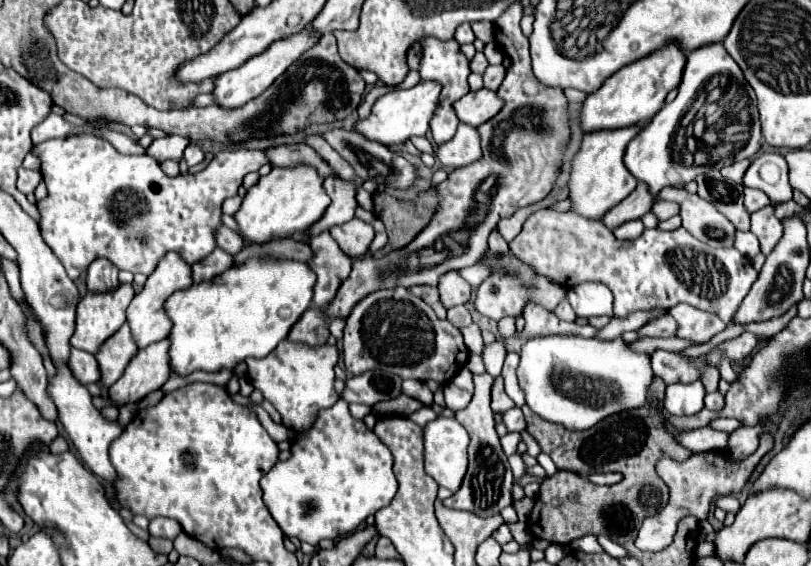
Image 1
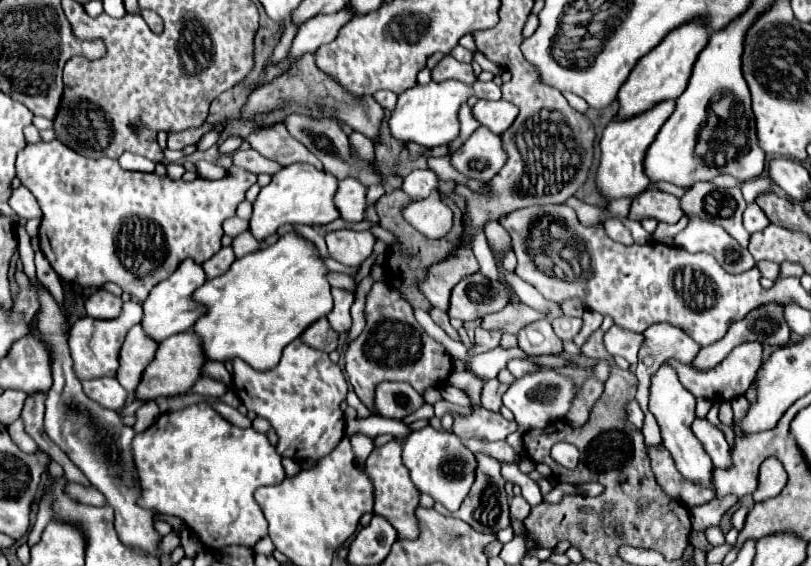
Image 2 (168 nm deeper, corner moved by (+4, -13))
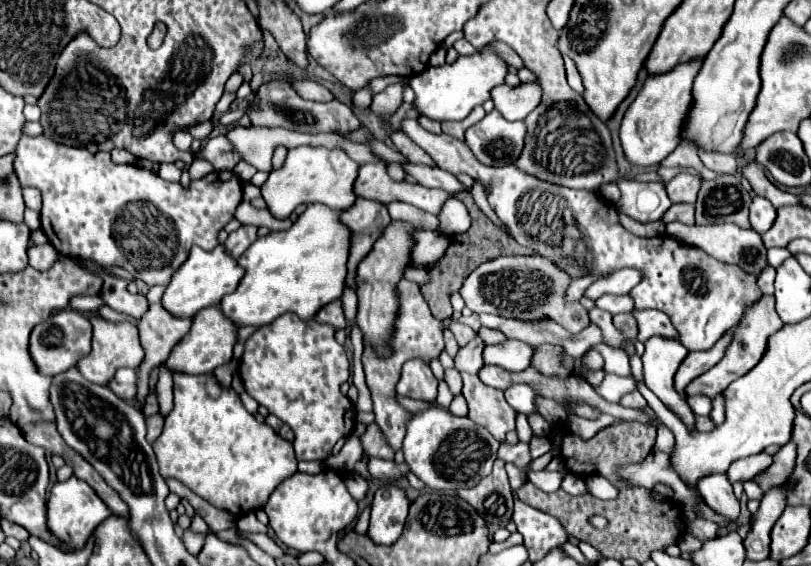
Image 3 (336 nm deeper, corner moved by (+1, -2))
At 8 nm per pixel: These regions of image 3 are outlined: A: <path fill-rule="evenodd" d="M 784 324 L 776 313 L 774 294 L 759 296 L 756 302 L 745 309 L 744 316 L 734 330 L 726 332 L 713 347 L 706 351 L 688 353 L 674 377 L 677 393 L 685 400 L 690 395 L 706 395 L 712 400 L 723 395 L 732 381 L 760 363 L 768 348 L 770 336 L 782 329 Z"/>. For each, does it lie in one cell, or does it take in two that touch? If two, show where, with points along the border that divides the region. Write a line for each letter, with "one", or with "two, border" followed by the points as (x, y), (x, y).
A: two, border (733, 330), (730, 340), (719, 359), (686, 386), (684, 392), (687, 395)

